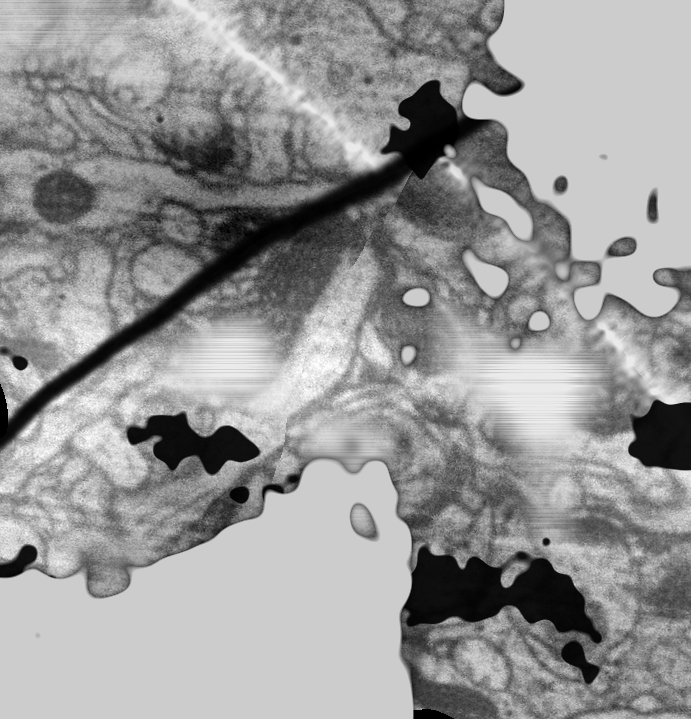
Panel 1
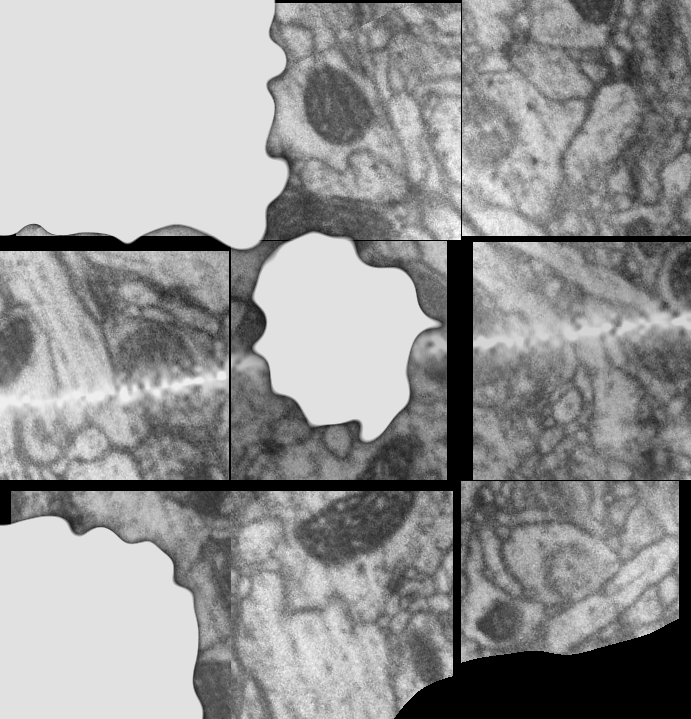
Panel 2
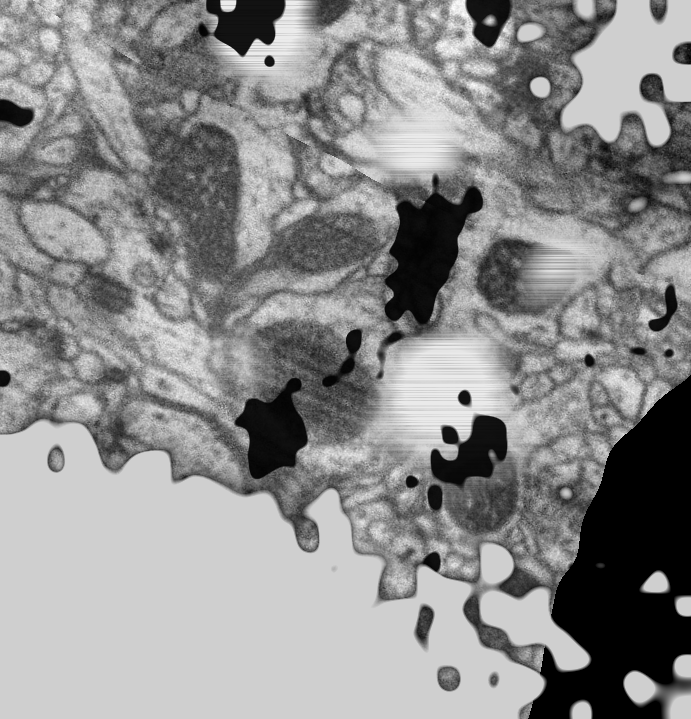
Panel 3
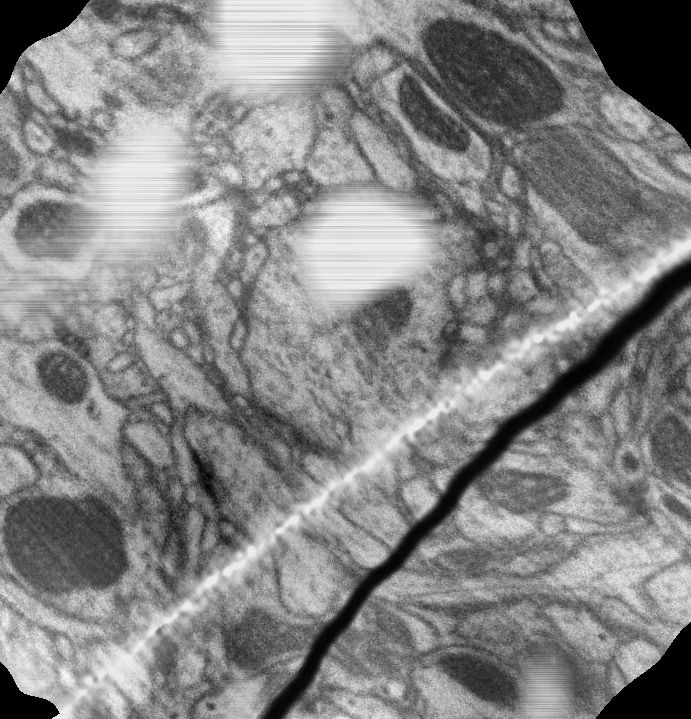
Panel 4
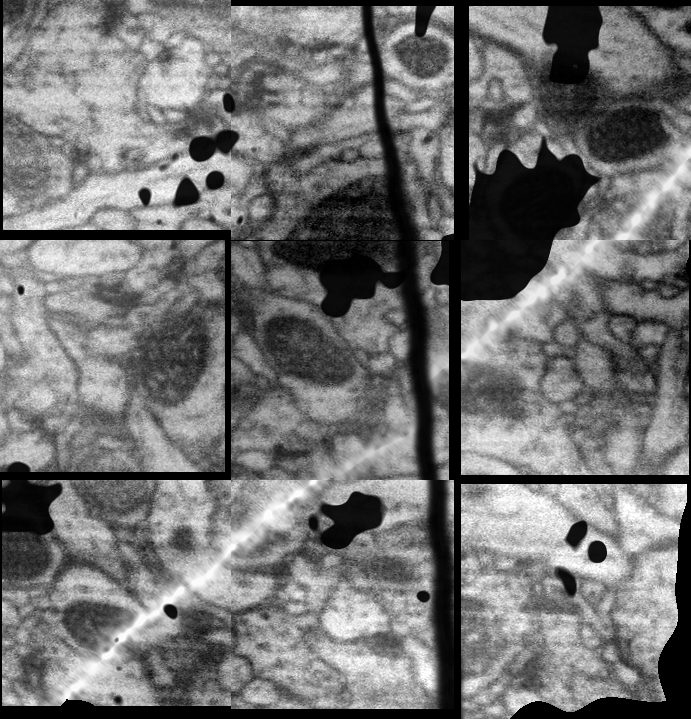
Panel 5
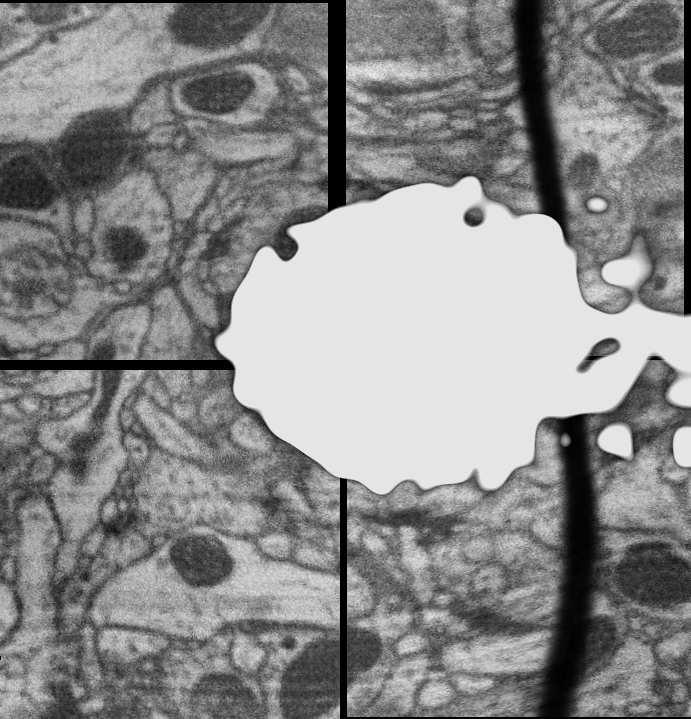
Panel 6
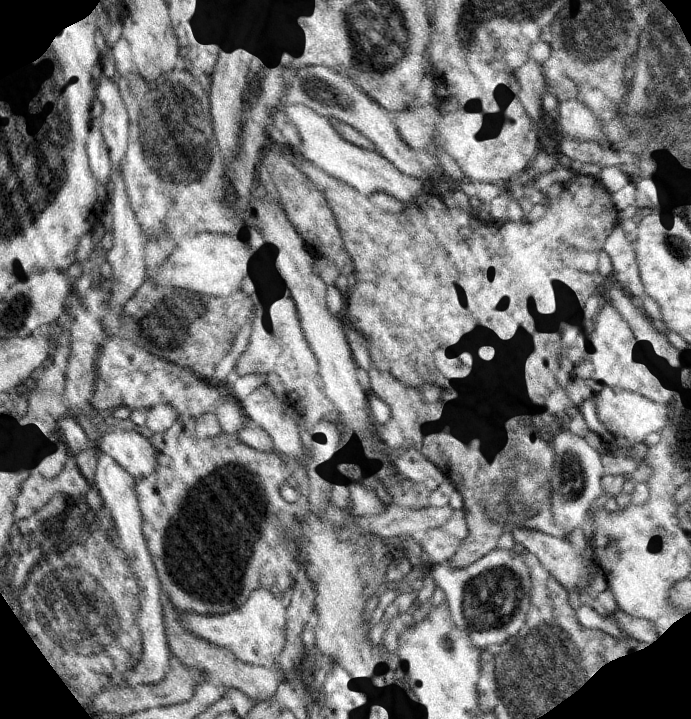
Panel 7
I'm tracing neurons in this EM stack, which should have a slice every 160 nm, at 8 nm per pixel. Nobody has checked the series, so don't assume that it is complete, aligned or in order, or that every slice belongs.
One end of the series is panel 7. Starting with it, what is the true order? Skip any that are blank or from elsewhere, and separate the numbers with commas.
7, 4, 6, 5, 3, 1, 2

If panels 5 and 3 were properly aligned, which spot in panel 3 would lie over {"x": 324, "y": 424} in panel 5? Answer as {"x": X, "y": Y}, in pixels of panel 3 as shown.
{"x": 365, "y": 189}

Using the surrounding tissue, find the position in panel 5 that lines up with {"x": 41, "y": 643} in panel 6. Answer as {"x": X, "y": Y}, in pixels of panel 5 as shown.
{"x": 652, "y": 582}

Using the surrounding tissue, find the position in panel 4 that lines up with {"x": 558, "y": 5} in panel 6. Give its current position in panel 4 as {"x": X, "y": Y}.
{"x": 674, "y": 368}

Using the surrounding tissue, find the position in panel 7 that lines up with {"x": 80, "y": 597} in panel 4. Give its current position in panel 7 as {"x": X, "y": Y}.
{"x": 165, "y": 521}

